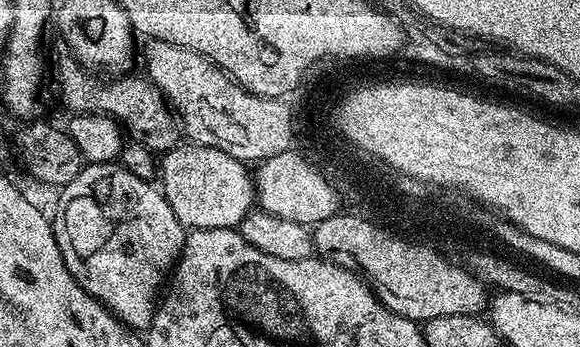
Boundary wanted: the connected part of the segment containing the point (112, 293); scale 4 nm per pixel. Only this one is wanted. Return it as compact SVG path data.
M118 162L85 165L75 179L61 190L59 207L53 215L53 233L67 269L88 294L101 301L125 325L135 331L148 330L160 295L185 246L186 228L175 218L160 188L132 175Z

